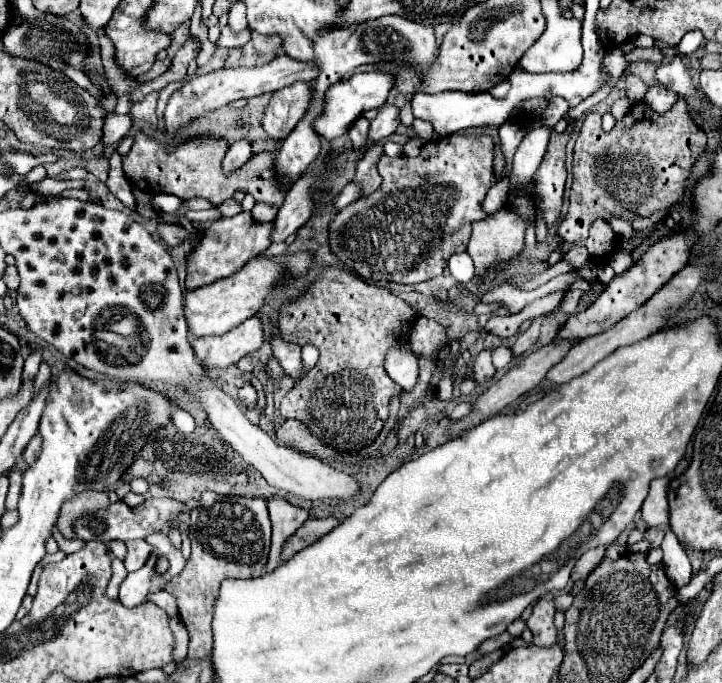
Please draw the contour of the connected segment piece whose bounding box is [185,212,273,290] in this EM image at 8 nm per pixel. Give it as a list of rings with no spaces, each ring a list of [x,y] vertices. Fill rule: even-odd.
[[[241,212],[233,218],[219,218],[207,228],[207,234],[203,234],[203,240],[199,246],[187,256],[187,276],[185,276],[185,288],[195,290],[207,284],[217,282],[219,278],[227,278],[227,274],[235,274],[241,266],[245,266],[247,260],[259,256],[269,244],[273,224],[257,224],[253,222],[249,212]]]

